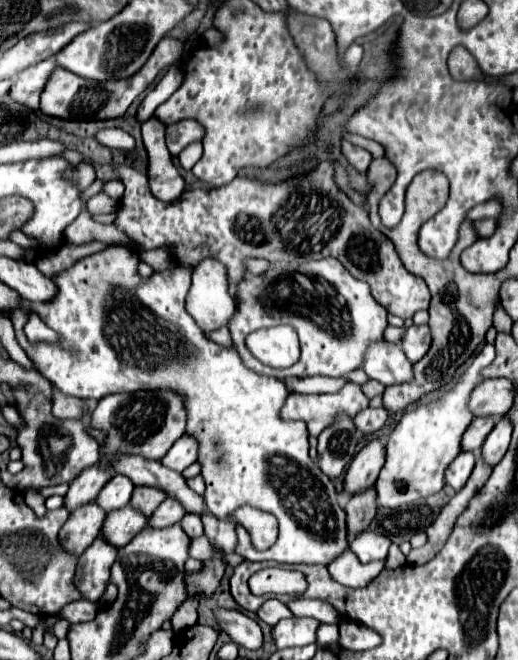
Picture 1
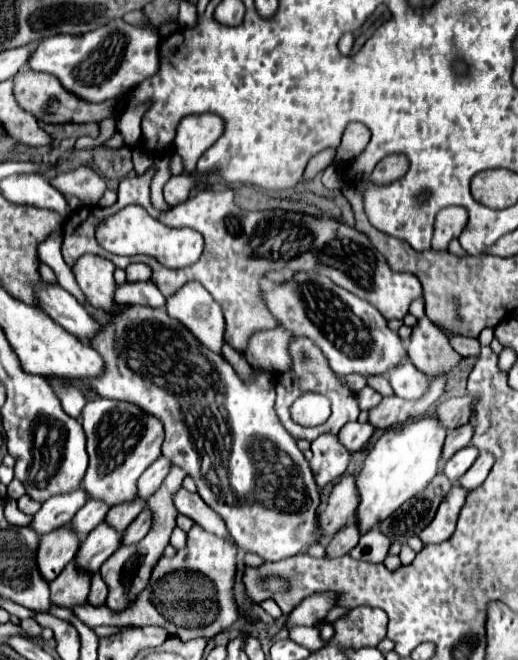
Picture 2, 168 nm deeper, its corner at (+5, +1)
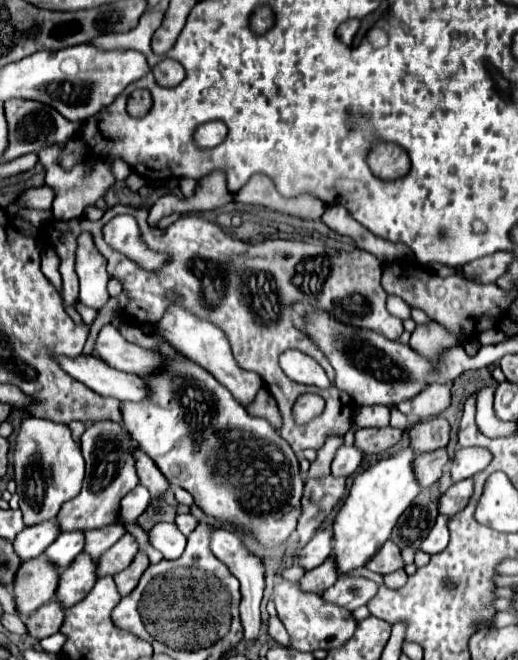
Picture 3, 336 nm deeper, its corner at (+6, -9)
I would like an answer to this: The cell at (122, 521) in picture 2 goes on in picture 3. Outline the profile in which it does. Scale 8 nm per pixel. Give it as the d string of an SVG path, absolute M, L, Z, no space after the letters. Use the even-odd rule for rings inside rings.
M115 523L111 527L85 531L85 547L83 547L83 551L89 553L93 559L99 559L113 543L117 543L121 539L123 533L125 533L125 529L121 525L115 525Z

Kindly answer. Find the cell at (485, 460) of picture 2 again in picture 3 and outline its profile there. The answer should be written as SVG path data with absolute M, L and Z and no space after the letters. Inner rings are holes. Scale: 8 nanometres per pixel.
M463 479L461 483L453 483L449 491L443 493L439 499L439 513L453 517L467 505L471 493L473 493L473 479Z

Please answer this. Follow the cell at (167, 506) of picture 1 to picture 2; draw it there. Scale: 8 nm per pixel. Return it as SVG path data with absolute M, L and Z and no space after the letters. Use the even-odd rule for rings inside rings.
M144 509L132 523L130 527L124 531L124 537L122 537L122 543L130 545L130 543L138 543L152 527L152 513L148 513L148 509Z

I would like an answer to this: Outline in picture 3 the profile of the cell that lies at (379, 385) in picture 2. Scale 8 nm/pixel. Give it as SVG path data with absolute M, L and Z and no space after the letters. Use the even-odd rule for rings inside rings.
M391 407L391 427L403 427L403 431L409 435L409 447L415 453L443 449L449 443L451 427L443 417L411 423L401 411L397 411L397 407Z

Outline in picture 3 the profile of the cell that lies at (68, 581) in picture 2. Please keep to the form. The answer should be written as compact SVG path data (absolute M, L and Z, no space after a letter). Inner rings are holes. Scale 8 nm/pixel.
M55 599L51 603L45 603L31 617L25 619L27 635L37 641L57 633L61 623L63 623L63 607Z

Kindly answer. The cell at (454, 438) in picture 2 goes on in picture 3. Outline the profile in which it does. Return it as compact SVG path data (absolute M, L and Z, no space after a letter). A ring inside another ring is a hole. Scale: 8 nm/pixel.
M437 449L431 453L421 453L415 457L415 479L419 479L421 487L429 487L437 483L443 475L443 467L449 455L445 449Z

